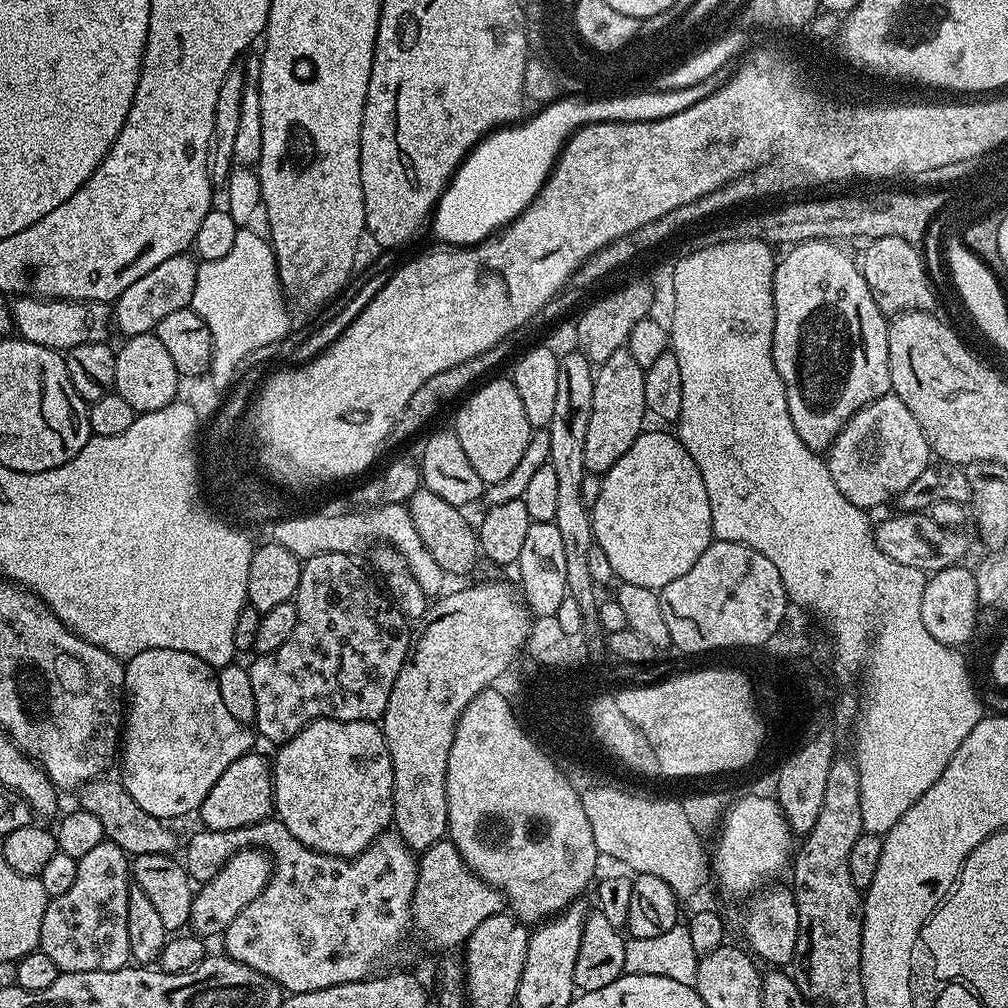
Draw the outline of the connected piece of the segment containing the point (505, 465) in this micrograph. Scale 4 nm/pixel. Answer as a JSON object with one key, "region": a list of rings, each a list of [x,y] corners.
{"region":[[[511,379],[492,380],[489,384],[481,383],[476,393],[456,412],[454,431],[458,442],[462,442],[462,450],[466,450],[466,458],[470,458],[470,466],[478,473],[478,478],[487,486],[494,482],[502,482],[510,478],[510,473],[518,466],[522,454],[526,451],[526,442],[530,442],[534,431],[532,423],[526,418],[526,410],[522,407],[522,398],[518,398],[518,390]]]}

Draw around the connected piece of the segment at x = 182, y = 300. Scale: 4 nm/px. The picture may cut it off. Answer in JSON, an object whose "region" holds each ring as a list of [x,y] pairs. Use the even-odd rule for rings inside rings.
{"region":[[[188,254],[166,258],[166,262],[154,266],[150,274],[142,274],[138,282],[126,286],[124,293],[114,301],[116,324],[120,327],[121,337],[147,336],[156,329],[158,322],[162,322],[162,318],[166,318],[166,314],[189,307],[195,288],[197,265],[197,261]]]}

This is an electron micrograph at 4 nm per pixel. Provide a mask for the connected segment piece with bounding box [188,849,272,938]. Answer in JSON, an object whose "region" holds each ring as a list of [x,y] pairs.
{"region":[[[245,849],[236,852],[214,878],[203,881],[195,889],[188,919],[191,931],[201,938],[223,937],[230,922],[234,922],[234,918],[238,918],[238,914],[242,914],[242,910],[246,910],[246,906],[258,898],[258,894],[262,894],[271,874],[271,861],[263,851]]]}

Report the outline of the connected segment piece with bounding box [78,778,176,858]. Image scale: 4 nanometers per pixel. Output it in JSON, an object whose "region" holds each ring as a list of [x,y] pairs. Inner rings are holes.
{"region":[[[108,779],[90,780],[78,792],[80,795],[79,807],[94,814],[94,818],[98,818],[98,822],[102,822],[105,837],[132,858],[142,854],[175,853],[176,836],[168,829],[165,821],[159,820],[157,816],[146,814],[146,810],[142,810],[138,806],[138,802],[134,802],[134,798],[130,798],[130,794],[119,779]]]}

